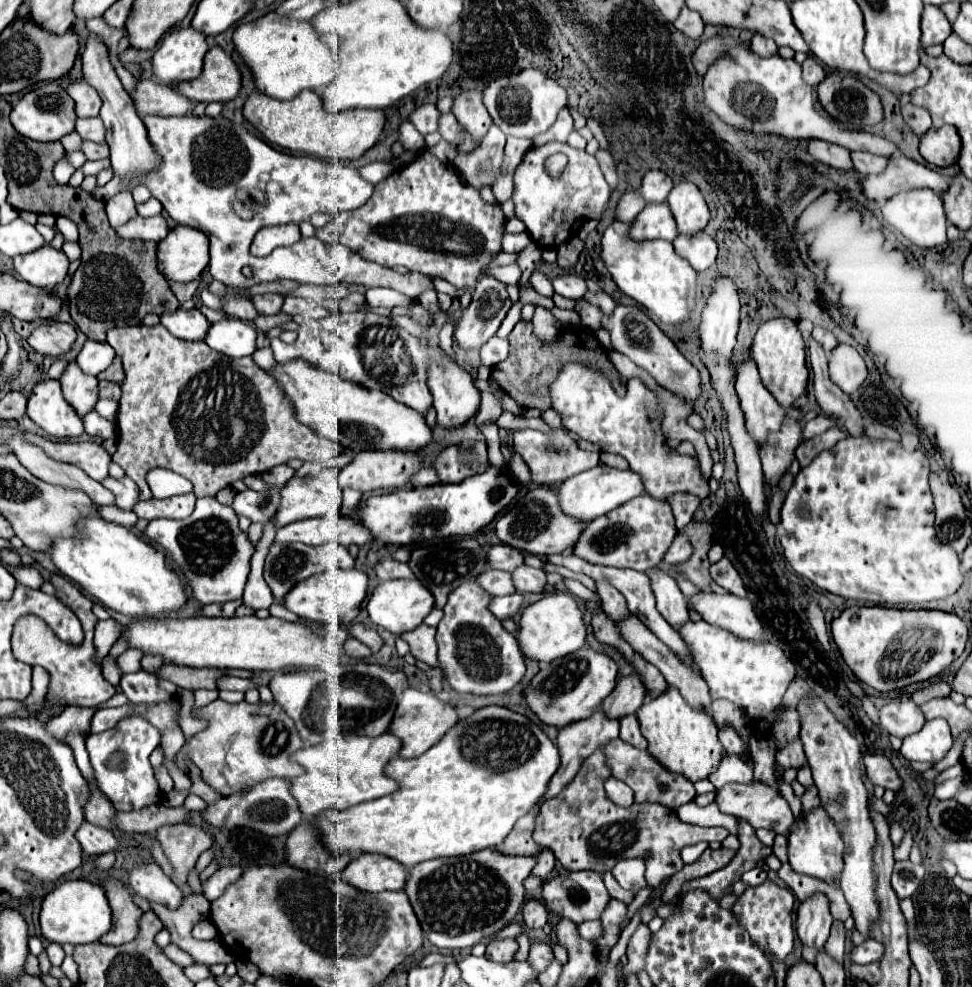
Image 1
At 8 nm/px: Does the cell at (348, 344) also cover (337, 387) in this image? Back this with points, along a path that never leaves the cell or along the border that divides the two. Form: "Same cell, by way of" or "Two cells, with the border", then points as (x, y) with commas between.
Two cells, with the border (288, 362), (295, 360), (307, 361), (318, 369), (335, 373), (348, 381), (353, 381), (368, 389), (385, 391), (391, 397)

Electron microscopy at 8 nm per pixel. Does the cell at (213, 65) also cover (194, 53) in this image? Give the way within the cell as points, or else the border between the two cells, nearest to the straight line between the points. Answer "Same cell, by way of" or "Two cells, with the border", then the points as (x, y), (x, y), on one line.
Two cells, with the border (177, 89), (179, 84), (196, 80), (200, 76), (204, 57), (211, 45)

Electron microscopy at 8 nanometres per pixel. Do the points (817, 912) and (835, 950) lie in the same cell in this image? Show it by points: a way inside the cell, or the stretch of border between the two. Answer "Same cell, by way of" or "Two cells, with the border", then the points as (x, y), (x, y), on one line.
Two cells, with the border (824, 948), (824, 945), (826, 944), (826, 941), (828, 940), (828, 937), (831, 933), (833, 920)

